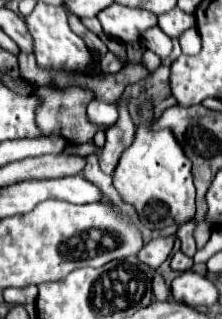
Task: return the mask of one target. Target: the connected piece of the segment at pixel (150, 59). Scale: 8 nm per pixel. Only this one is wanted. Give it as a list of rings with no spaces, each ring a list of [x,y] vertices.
[[[146,49],[143,53],[142,63],[149,72],[154,72],[161,65],[161,59],[154,53],[154,51]]]

